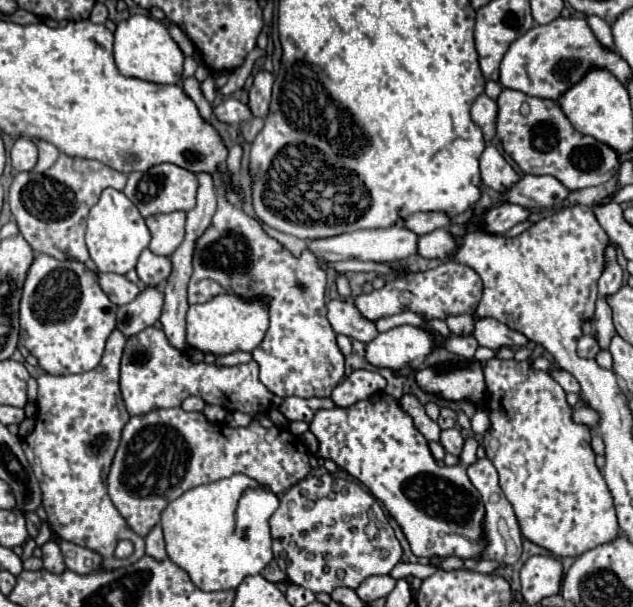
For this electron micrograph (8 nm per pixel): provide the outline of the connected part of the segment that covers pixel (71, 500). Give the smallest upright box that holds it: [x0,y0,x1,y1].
[22,329,144,569]

